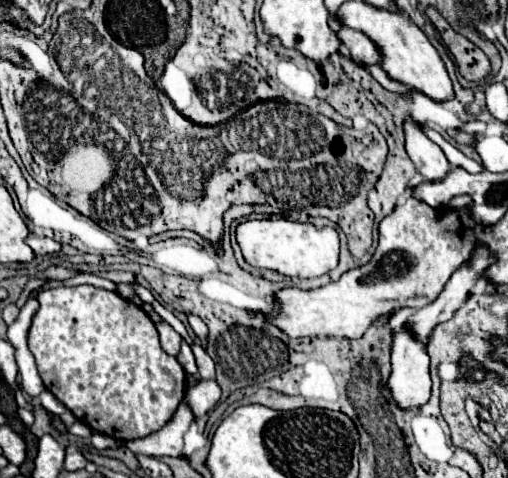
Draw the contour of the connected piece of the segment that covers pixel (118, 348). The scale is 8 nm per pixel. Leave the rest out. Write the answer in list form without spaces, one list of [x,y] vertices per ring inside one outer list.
[[[92,285],[44,289],[38,293],[38,303],[40,307],[28,333],[28,349],[36,359],[44,387],[52,391],[78,421],[98,433],[124,441],[146,437],[170,421],[182,399],[186,373],[176,357],[164,353],[156,325],[142,307],[118,293],[96,289]]]

